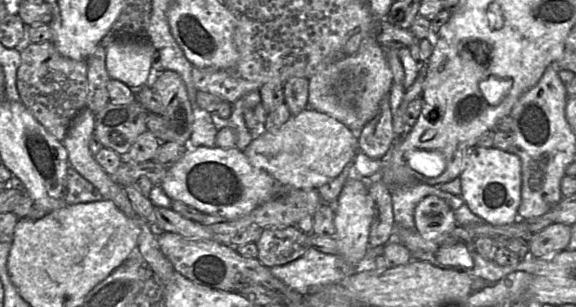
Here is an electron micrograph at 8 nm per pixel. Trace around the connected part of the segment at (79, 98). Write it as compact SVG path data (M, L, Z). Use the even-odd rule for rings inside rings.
M52 41L28 42L20 51L17 89L21 102L44 128L63 141L72 119L85 107L87 96L86 60L63 56Z

